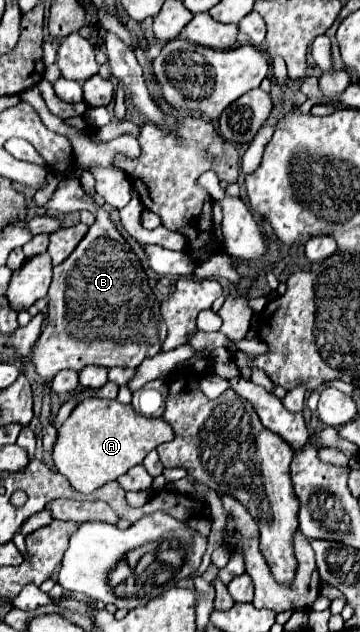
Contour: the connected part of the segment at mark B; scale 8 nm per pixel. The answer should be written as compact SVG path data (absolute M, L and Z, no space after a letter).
M68 177L58 185L46 209L62 214L86 209L96 217L96 223L88 229L86 237L80 241L74 253L64 263L54 267L54 279L48 291L48 325L44 327L42 335L38 337L32 349L32 363L44 381L44 397L50 395L52 377L62 369L82 371L88 365L98 365L98 367L108 367L108 369L110 367L138 367L144 359L156 355L164 341L164 321L158 315L160 299L152 293L140 259L136 257L132 247L126 243L126 239L120 235L116 225L110 221L108 213L100 205L96 205L92 197L84 193L84 189L80 187L76 179L68 179Z

